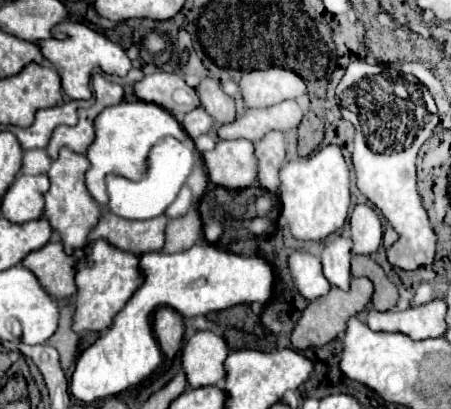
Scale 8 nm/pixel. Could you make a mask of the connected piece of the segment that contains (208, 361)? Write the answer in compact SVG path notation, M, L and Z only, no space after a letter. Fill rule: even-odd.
M212 331L194 333L182 349L182 371L192 389L224 383L224 359L230 349L222 335Z

